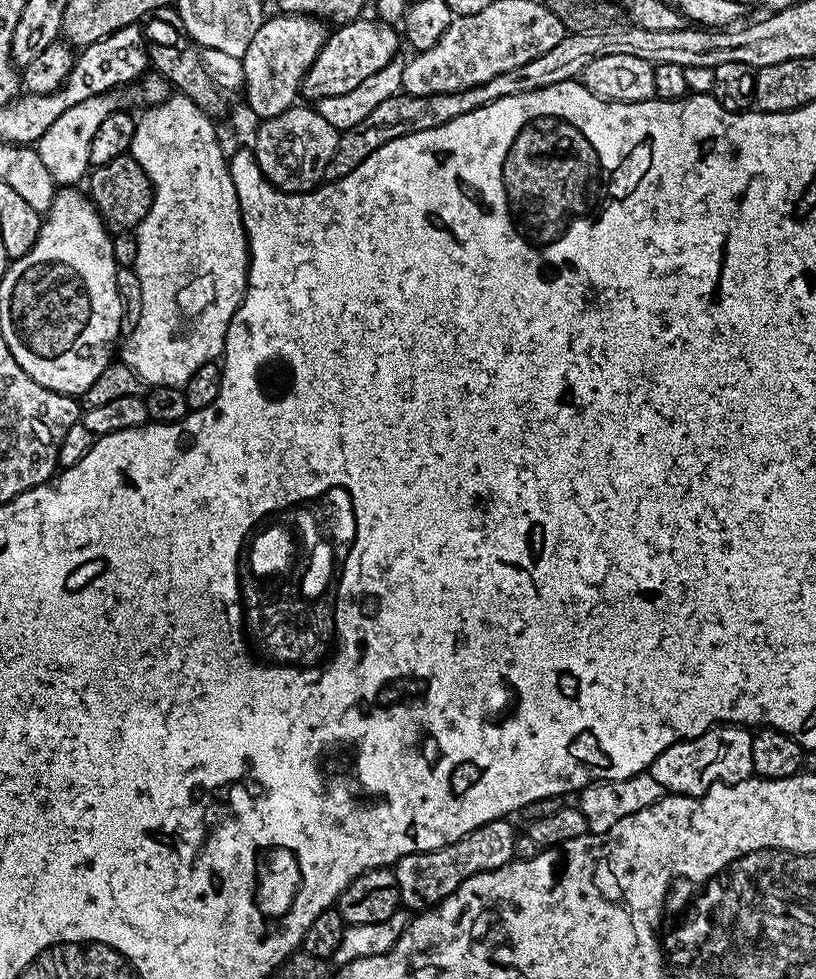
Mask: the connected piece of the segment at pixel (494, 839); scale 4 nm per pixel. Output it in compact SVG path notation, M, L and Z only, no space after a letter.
M508 818L491 820L444 848L415 852L397 860L394 871L398 878L401 905L419 914L439 906L450 894L454 894L454 890L458 890L458 886L462 886L466 878L479 872L493 872L496 868L511 864L518 835L517 829L512 829L512 822Z

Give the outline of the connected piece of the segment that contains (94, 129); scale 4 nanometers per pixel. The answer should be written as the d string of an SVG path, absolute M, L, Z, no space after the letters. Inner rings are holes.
M145 74L140 77L135 86L125 86L115 92L104 92L101 96L86 98L86 102L78 102L78 106L70 106L70 110L66 110L66 114L62 114L62 118L58 118L58 122L54 122L54 126L50 126L46 134L42 134L42 138L34 145L36 152L41 156L43 165L46 166L57 185L79 185L90 168L88 162L90 142L94 142L94 134L98 134L98 126L106 122L108 115L132 106L128 104L144 103L144 106L161 104L163 100L168 99L169 95L170 85L163 76Z

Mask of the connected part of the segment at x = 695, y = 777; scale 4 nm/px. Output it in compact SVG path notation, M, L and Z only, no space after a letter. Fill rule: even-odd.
M717 726L711 728L693 740L680 740L674 746L662 750L658 758L654 758L650 769L654 782L664 787L665 793L677 796L703 796L716 784L737 784L749 779L752 771L752 738L753 733L744 726Z

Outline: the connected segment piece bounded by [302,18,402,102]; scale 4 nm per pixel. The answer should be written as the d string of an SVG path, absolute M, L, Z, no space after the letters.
M351 20L349 24L339 25L333 31L336 33L333 36L331 33L325 39L318 58L314 58L308 73L304 76L302 92L305 97L309 96L309 101L315 102L322 98L346 94L346 90L354 90L354 86L366 82L370 74L378 74L378 70L382 70L390 61L397 59L396 47L402 44L397 29L372 20Z

